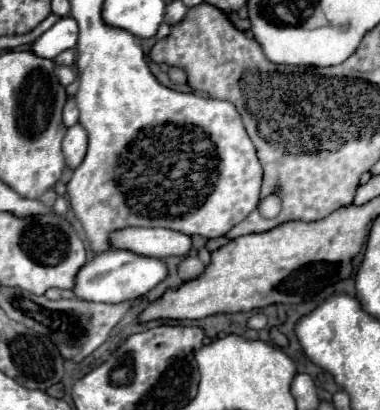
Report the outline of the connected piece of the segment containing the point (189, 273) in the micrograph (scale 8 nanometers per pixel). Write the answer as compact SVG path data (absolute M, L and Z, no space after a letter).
M189 255L179 265L179 275L181 275L183 281L193 281L195 277L201 277L203 275L203 269L205 269L205 263L199 257Z

